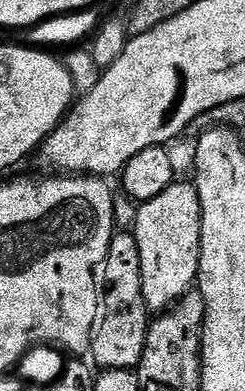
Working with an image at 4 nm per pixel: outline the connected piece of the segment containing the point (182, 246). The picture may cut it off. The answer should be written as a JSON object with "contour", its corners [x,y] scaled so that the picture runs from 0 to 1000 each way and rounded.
{"contour":[[[714,465],[698,476],[682,476],[682,486],[665,486],[665,496],[588,514],[559,532],[559,560],[543,565],[535,591],[567,619],[584,762],[600,772],[612,801],[665,801],[718,767],[759,757],[804,721],[812,660],[820,657],[820,529],[800,478],[784,468]]]}

